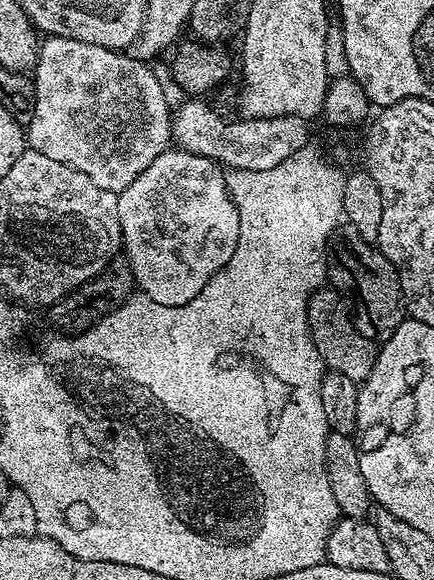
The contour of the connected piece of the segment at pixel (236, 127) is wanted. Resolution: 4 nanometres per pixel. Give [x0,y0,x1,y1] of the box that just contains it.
[170,96,311,172]

